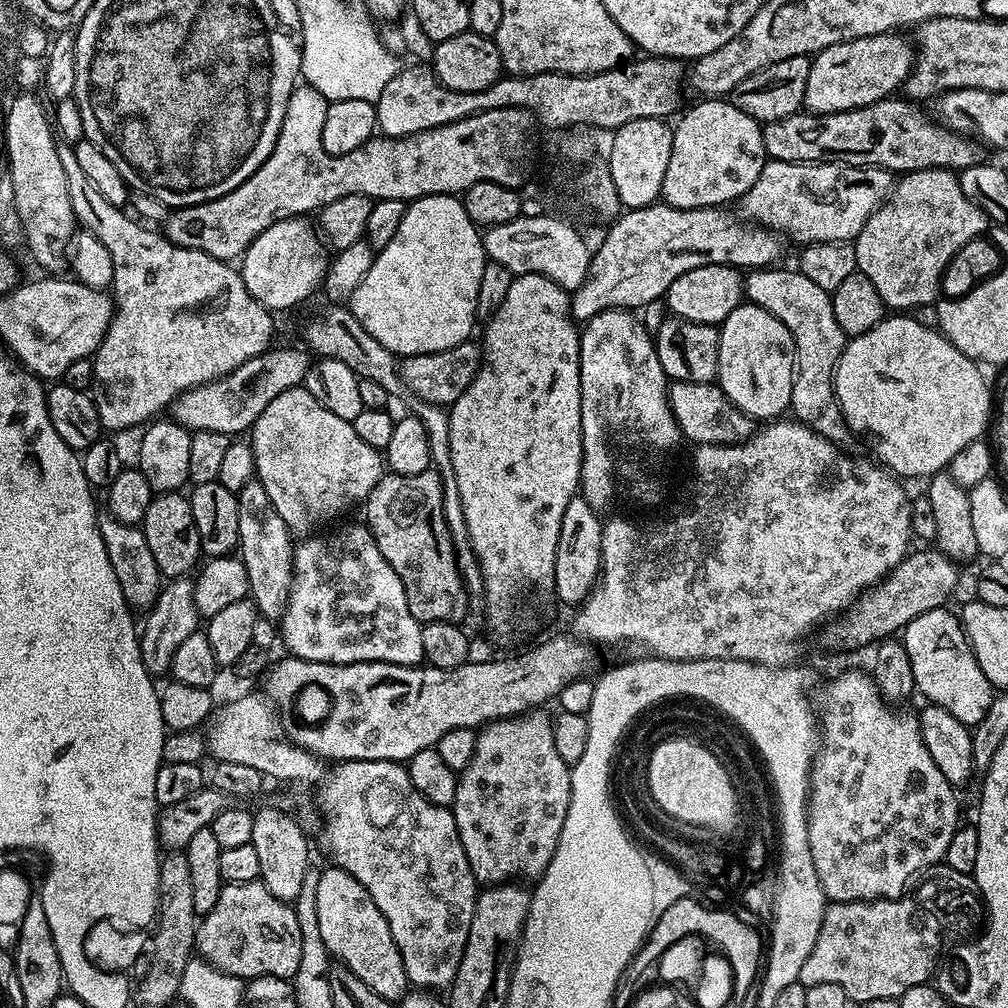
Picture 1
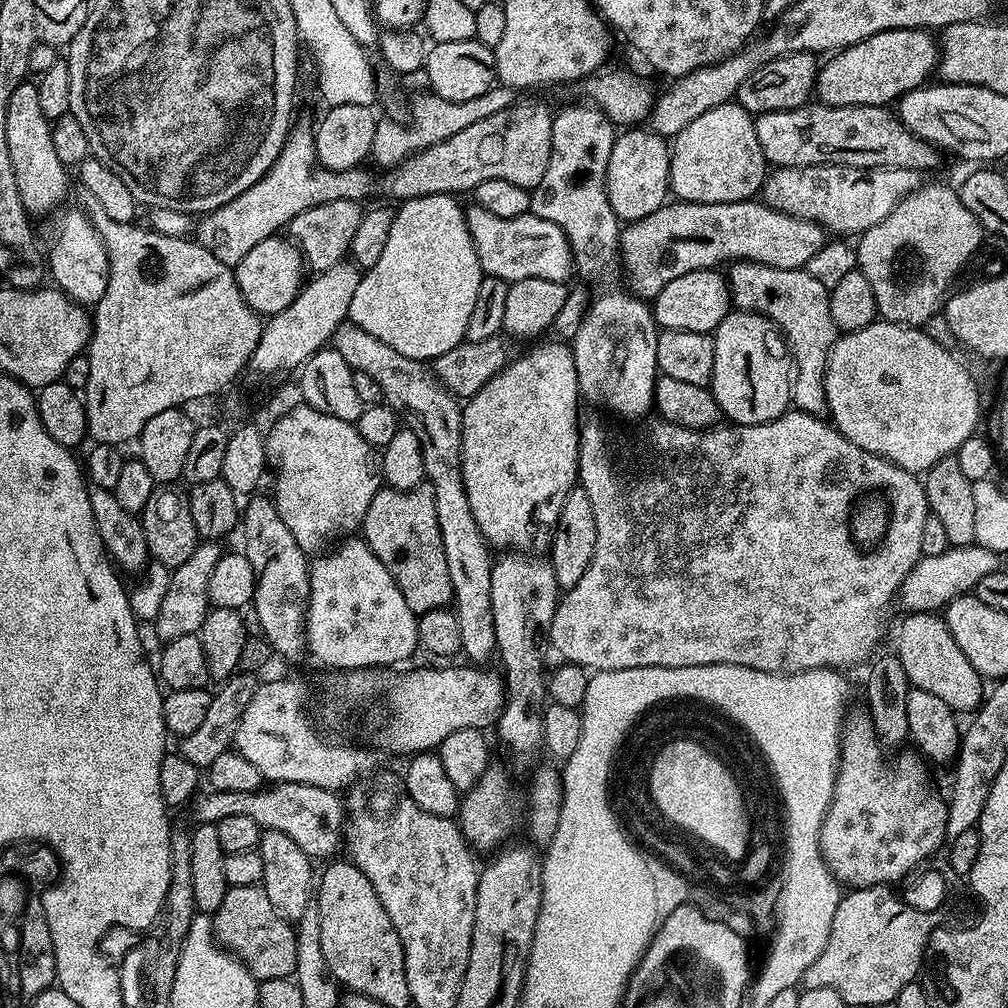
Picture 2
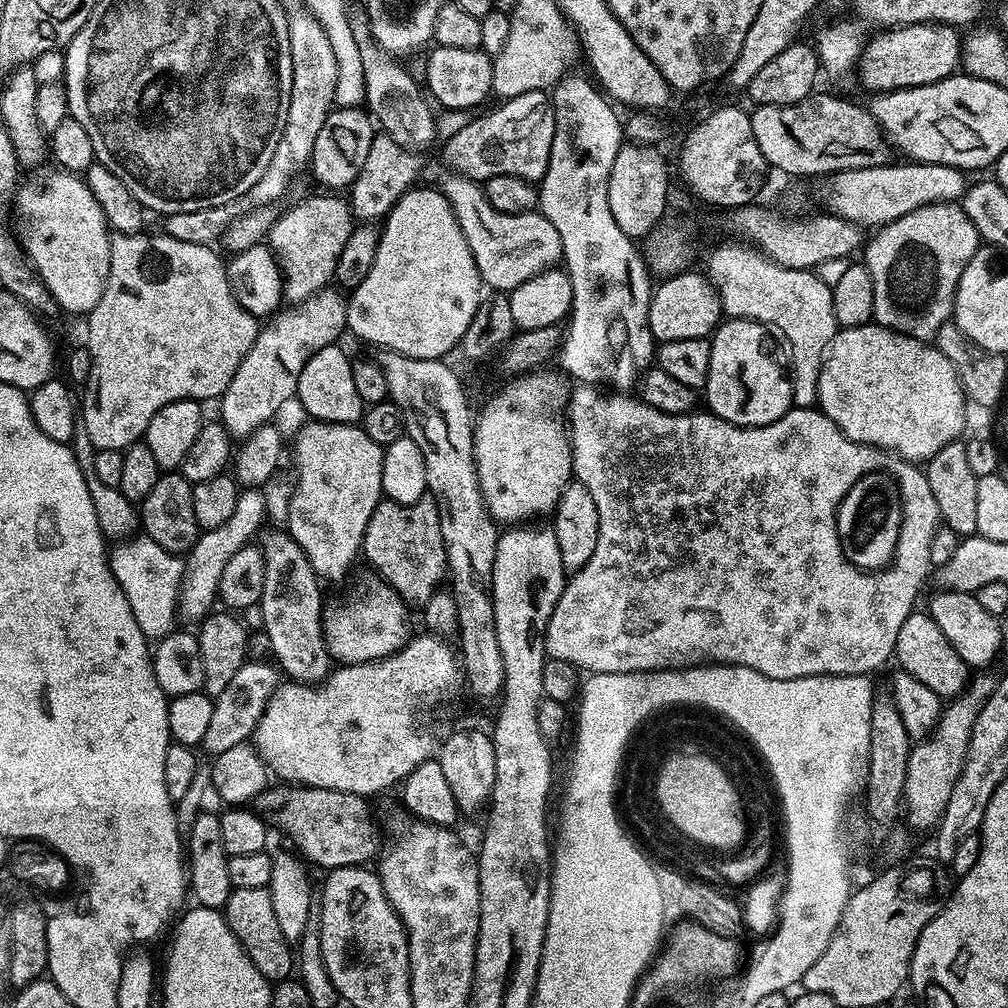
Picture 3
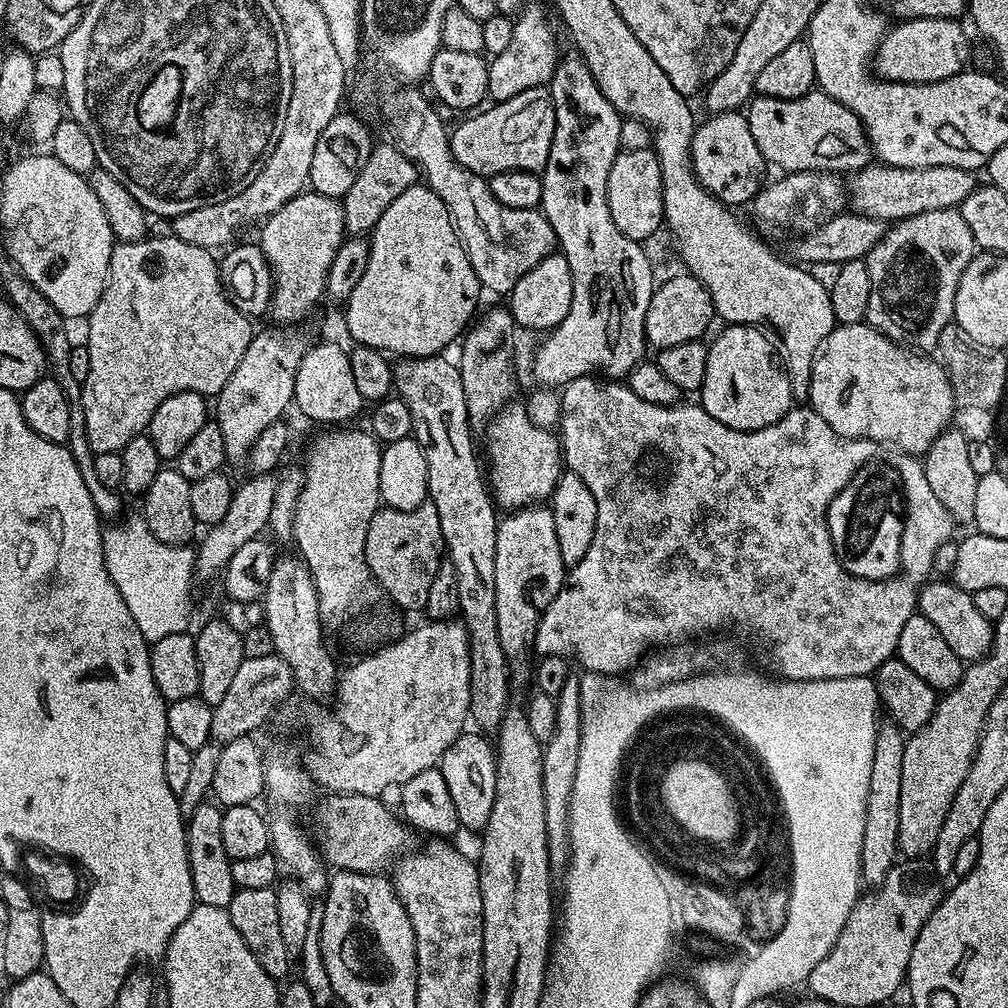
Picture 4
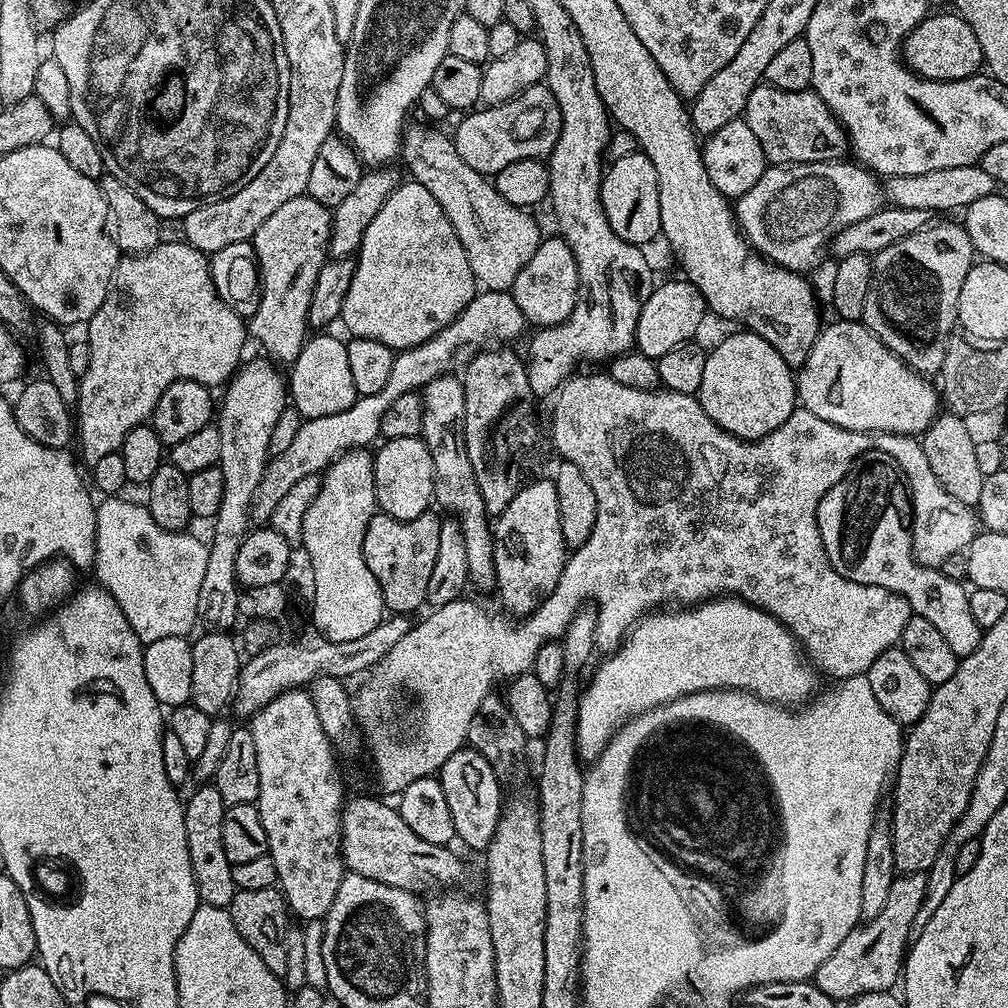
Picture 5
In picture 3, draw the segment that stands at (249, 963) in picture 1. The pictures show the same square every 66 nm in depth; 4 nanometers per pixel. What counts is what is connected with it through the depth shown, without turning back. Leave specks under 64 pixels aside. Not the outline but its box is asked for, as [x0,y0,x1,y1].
[224,888,294,982]

